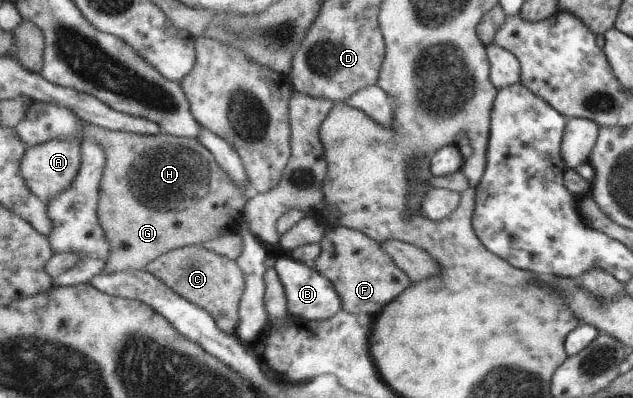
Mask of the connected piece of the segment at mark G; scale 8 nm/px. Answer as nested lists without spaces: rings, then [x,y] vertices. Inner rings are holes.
[[[94,123],[83,125],[83,137],[95,138],[103,147],[108,157],[108,167],[104,175],[103,199],[99,206],[104,228],[114,247],[112,259],[107,262],[105,271],[117,273],[117,271],[142,271],[147,269],[157,258],[164,256],[179,247],[179,227],[181,221],[175,221],[169,215],[163,215],[147,205],[143,205],[127,187],[129,183],[129,171],[137,163],[137,157],[151,149],[179,149],[183,143],[187,145],[201,145],[197,138],[185,138],[172,136],[161,132],[157,135],[141,135],[126,131],[109,131]]]

